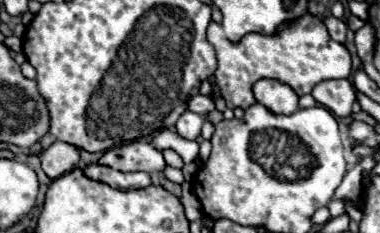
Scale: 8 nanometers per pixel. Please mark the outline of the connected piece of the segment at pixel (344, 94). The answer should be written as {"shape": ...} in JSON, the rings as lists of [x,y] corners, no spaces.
{"shape":[[[323,80],[313,88],[313,98],[337,116],[349,116],[355,102],[355,88],[349,80]]]}

